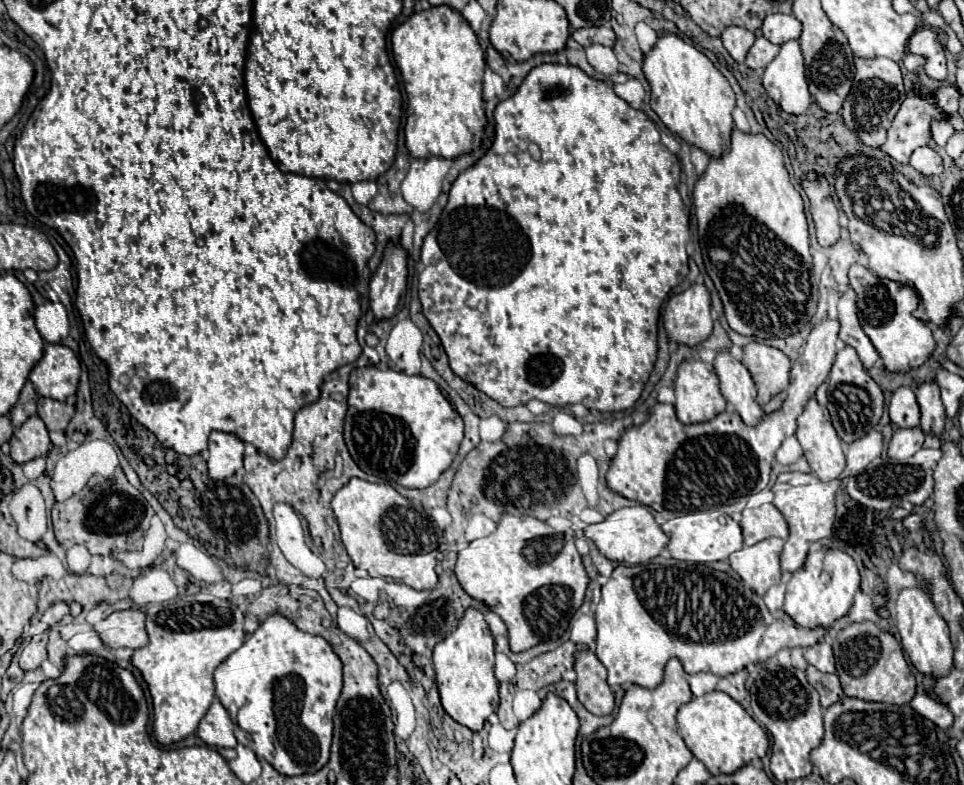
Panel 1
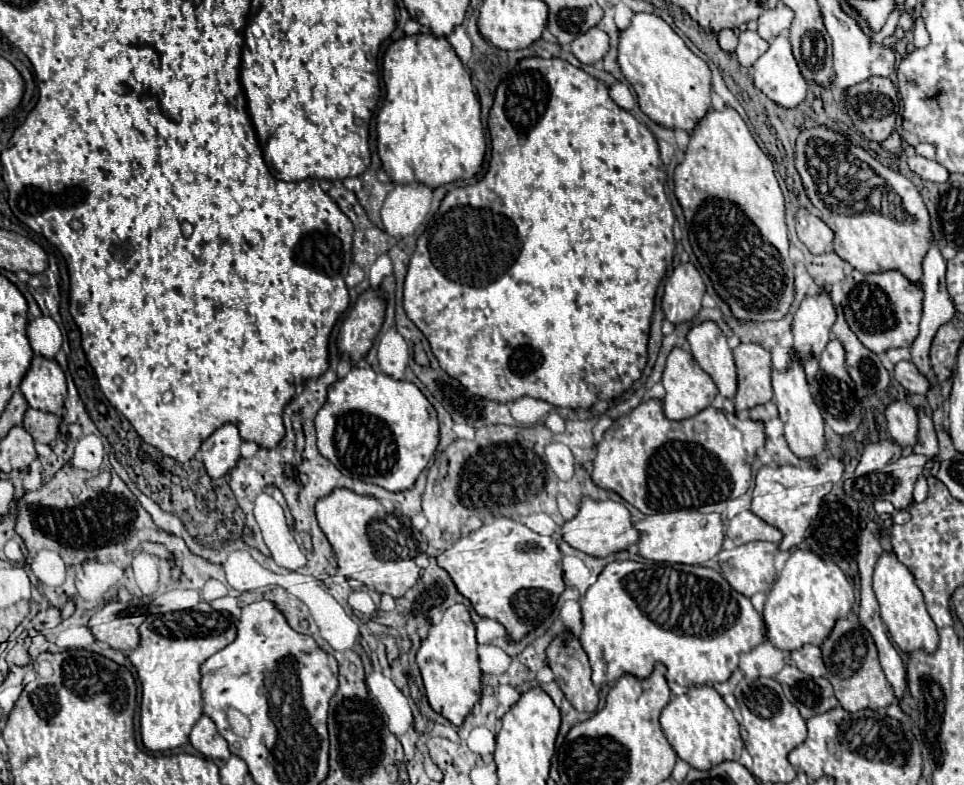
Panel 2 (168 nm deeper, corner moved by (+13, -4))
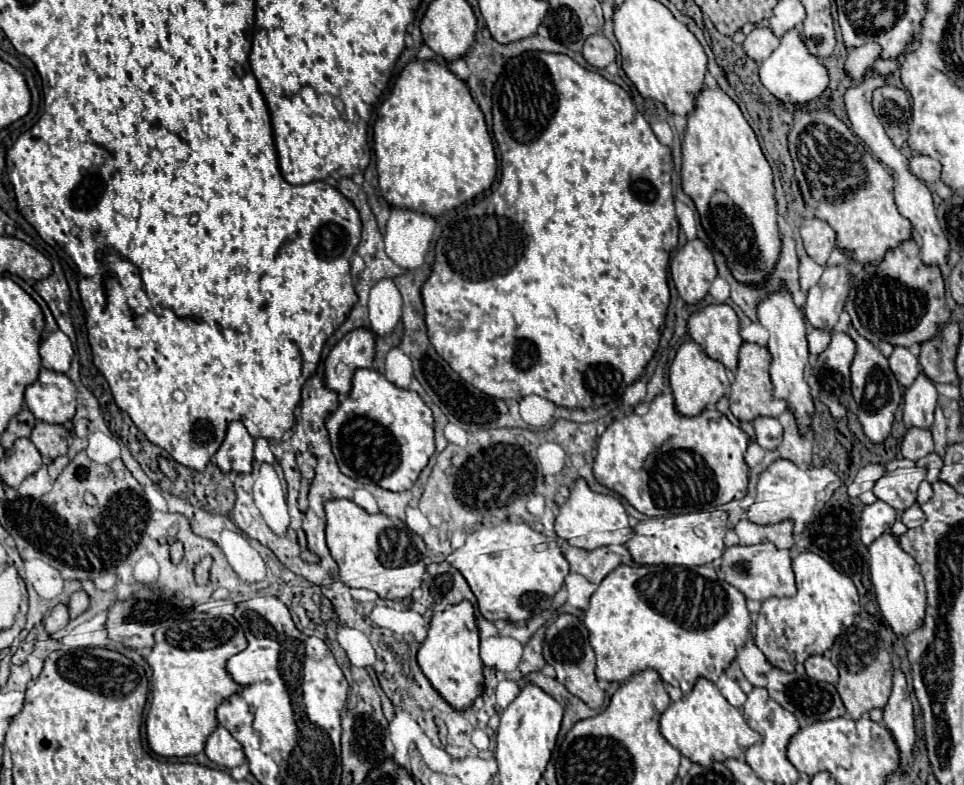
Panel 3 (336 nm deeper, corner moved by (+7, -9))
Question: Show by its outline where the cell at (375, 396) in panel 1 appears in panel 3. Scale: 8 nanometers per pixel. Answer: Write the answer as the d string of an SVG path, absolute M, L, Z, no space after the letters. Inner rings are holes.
M370 368L358 370L354 374L350 394L338 404L336 410L330 412L326 428L330 434L332 452L336 456L340 472L360 484L378 484L380 488L390 492L404 492L412 488L412 484L418 480L420 472L424 470L424 466L428 464L430 456L436 450L434 416L432 410L424 404L424 400L412 390L398 388L396 384L388 382L380 372Z

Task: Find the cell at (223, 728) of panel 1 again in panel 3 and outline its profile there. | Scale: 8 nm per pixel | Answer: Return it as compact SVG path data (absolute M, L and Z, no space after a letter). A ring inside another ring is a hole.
M216 726L216 730L208 736L204 752L212 762L226 768L236 768L246 762L242 746L224 726Z

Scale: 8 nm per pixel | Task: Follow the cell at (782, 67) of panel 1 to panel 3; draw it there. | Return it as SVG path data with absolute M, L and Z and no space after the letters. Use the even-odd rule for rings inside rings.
M788 30L782 36L780 46L772 52L772 56L762 62L760 82L784 104L806 104L806 102L818 98L826 90L828 72L826 72L824 64L806 50L798 30Z

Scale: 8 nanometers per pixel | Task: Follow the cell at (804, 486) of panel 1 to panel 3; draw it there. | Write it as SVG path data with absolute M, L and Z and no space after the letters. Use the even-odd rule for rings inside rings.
M776 460L758 478L756 502L748 510L748 520L754 524L778 524L792 520L796 524L796 534L802 534L806 524L814 518L814 510L822 510L826 500L830 500L840 486L842 480L830 468L800 468L790 460Z

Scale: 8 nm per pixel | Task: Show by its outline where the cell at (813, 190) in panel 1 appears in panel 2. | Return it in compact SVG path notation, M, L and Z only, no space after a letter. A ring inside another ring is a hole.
M800 209L796 213L796 231L798 239L810 249L814 255L826 253L826 247L832 243L832 229L816 215L808 213L806 209Z

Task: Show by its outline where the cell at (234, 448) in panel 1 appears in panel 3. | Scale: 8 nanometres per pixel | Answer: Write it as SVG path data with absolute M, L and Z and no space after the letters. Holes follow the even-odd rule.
M234 420L228 426L226 438L218 452L214 454L216 464L222 472L252 472L252 448L254 448L254 438L248 434L242 422Z

